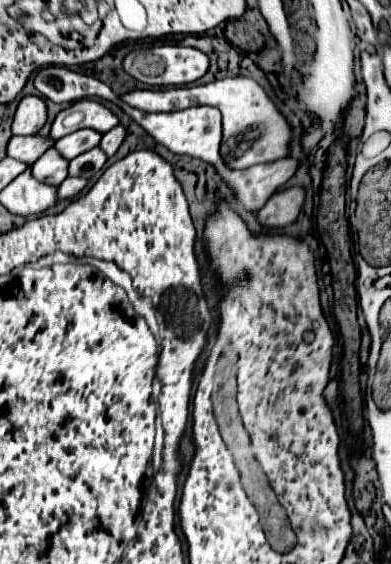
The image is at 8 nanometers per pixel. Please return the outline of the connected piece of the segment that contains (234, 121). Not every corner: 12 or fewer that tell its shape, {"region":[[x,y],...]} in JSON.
{"region":[[251,77],[121,95],[141,111],[213,105],[221,157],[247,169],[289,155],[291,125]]}

